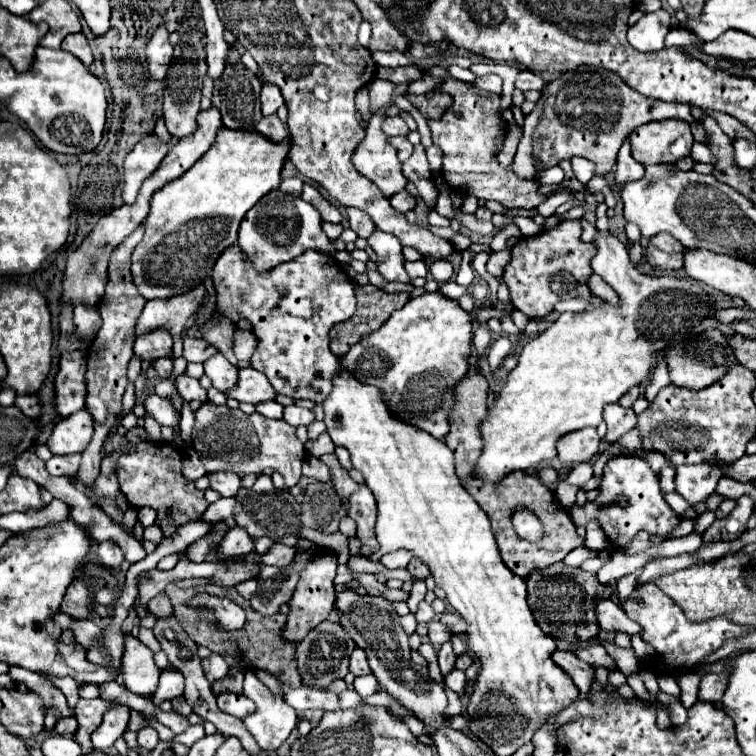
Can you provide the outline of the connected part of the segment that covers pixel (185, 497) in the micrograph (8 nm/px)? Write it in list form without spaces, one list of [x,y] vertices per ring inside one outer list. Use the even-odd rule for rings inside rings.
[[[109,435],[103,443],[103,449],[107,455],[121,451],[117,459],[117,479],[121,485],[121,493],[127,497],[131,507],[153,507],[157,509],[157,523],[163,529],[163,535],[171,535],[173,529],[179,525],[185,525],[189,521],[195,521],[205,509],[207,501],[203,497],[203,491],[195,487],[193,481],[185,479],[181,475],[181,461],[183,455],[179,449],[171,445],[155,445],[151,441],[141,441],[131,451],[125,451],[127,439],[121,435]],[[167,507],[173,507],[173,513],[167,513]]]

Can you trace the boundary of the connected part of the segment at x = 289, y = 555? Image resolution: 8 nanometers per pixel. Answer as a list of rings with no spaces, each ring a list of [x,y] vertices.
[[[273,545],[273,549],[265,555],[261,555],[261,563],[263,565],[289,565],[295,559],[295,547],[287,547],[287,545]]]

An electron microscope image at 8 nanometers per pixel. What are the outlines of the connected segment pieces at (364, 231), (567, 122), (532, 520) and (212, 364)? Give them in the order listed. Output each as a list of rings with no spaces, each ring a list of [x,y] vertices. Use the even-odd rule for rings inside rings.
[[[347,209],[347,215],[349,215],[349,223],[351,223],[351,229],[361,237],[361,239],[367,239],[377,227],[375,223],[371,221],[371,217],[367,217],[363,211],[359,209]]]
[[[563,73],[559,79],[547,83],[541,91],[543,115],[533,131],[533,163],[541,163],[541,169],[559,165],[561,159],[571,161],[573,157],[585,157],[595,163],[595,175],[605,175],[617,161],[617,153],[625,137],[639,125],[661,119],[683,119],[695,123],[689,105],[665,103],[659,99],[645,97],[631,89],[615,73]]]
[[[517,509],[515,515],[513,515],[513,525],[515,525],[515,531],[519,533],[519,537],[523,537],[531,543],[541,539],[543,527],[541,527],[539,519],[535,515],[531,515],[531,511],[523,513],[523,509]]]
[[[221,353],[205,361],[205,375],[213,381],[213,387],[221,393],[229,393],[237,385],[237,367],[231,365]]]

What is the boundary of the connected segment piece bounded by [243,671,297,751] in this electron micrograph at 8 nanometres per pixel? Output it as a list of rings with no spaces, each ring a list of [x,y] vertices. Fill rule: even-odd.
[[[253,671],[245,673],[243,689],[243,695],[257,703],[257,713],[243,719],[247,731],[263,751],[277,749],[295,729],[295,709],[291,709],[291,705],[287,705],[283,697],[271,693],[267,685],[261,685]]]

